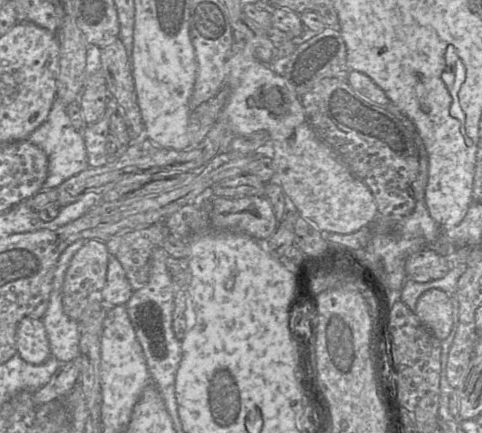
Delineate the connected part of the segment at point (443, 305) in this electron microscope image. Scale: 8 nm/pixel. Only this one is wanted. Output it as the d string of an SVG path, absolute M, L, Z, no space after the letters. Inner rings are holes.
M429 289L418 299L415 315L438 340L445 340L453 325L453 309L446 292L440 289Z

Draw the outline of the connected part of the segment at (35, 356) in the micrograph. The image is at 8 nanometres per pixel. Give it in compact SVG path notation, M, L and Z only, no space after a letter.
M25 317L16 331L17 353L27 363L39 365L50 356L50 345L41 319Z

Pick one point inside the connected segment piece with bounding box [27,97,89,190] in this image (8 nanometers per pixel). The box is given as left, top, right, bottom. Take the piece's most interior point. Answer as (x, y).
(64, 146)

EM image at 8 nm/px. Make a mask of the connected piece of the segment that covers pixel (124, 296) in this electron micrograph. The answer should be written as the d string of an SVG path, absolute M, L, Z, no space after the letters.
M110 255L108 260L106 284L102 291L103 303L107 307L126 305L133 289L126 273L117 258Z

